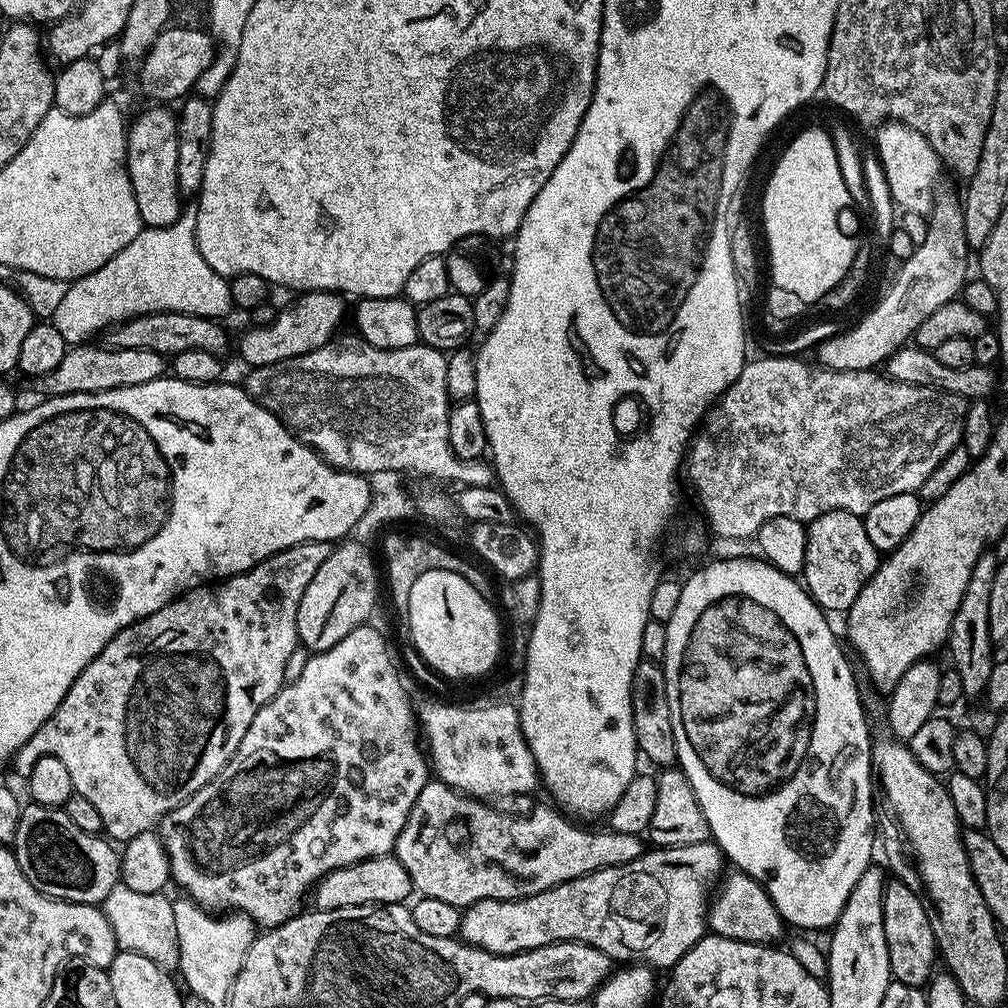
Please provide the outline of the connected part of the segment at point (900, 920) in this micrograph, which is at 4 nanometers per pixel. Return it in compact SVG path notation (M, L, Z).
M892 878L885 883L882 898L882 926L886 930L886 950L890 954L892 979L916 988L927 985L934 975L935 964L938 964L938 932L931 928L932 916L929 909L928 912L924 909L925 901L922 896L920 901L919 894L921 896L917 889Z

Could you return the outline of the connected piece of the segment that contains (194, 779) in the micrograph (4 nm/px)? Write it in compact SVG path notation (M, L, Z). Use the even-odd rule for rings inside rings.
M311 540L305 544L295 544L286 550L274 553L261 564L255 564L250 570L239 572L237 576L221 579L211 586L191 588L190 591L159 608L154 614L136 620L128 628L122 629L93 658L90 666L86 666L86 670L82 670L82 674L74 678L74 686L66 690L66 698L58 702L58 710L54 710L54 714L50 714L50 718L46 718L46 722L42 722L36 733L20 747L20 751L14 757L15 763L28 766L32 761L43 756L58 758L58 762L63 762L66 771L70 773L73 792L82 794L82 798L87 798L98 809L104 832L113 841L127 842L130 838L134 838L134 834L153 831L164 816L170 814L170 810L182 806L182 802L186 802L195 792L202 790L206 782L210 782L220 773L222 766L230 762L234 750L238 750L246 730L250 730L250 722L254 722L254 714L258 714L260 707L270 702L270 698L274 698L284 687L286 658L290 658L292 651L298 647L296 638L298 602L302 602L302 594L306 594L306 586L310 586L310 578L318 574L318 566L322 566L322 562L330 558L332 549L333 545L327 540Z

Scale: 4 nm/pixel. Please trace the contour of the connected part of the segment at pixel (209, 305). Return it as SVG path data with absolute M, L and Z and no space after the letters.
M185 207L180 216L170 226L161 228L141 227L140 233L106 266L86 274L82 278L71 281L69 290L53 312L50 323L58 334L70 346L83 344L93 339L95 332L103 333L114 324L121 324L123 320L129 320L142 314L151 312L185 312L195 316L207 316L209 318L224 318L228 311L233 311L234 305L230 294L230 283L225 277L218 275L202 258L196 241L196 210L195 207Z

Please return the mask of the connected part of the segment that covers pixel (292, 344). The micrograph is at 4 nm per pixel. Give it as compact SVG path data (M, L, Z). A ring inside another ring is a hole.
M305 292L295 297L289 308L275 313L271 324L248 326L240 336L240 356L252 368L270 366L279 360L298 358L318 350L337 335L336 327L344 320L345 297L338 292Z

